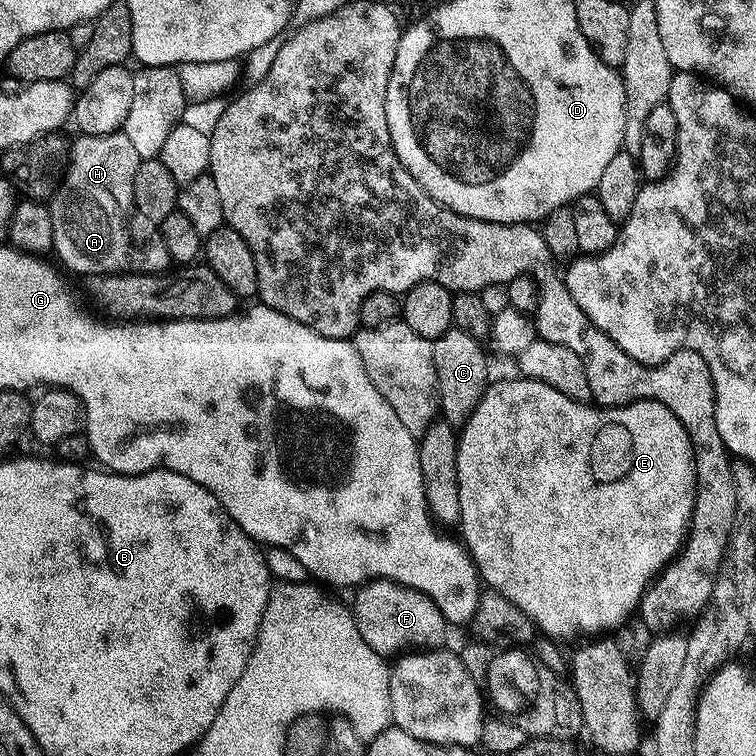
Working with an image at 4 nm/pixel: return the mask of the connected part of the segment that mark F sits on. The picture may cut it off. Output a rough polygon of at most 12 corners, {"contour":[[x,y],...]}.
{"contour":[[365,581],[351,610],[362,640],[390,658],[438,648],[448,623],[424,592]]}

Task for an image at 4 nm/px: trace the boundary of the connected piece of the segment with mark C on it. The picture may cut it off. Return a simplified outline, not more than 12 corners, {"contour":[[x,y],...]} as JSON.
{"contour":[[432,341],[439,415],[463,428],[490,383],[485,345]]}

